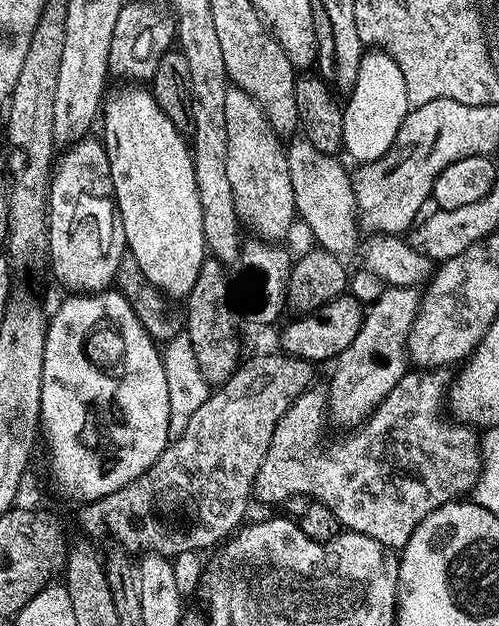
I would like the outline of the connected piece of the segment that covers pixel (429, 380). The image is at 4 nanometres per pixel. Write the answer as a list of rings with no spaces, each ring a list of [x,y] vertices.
[[[406,372],[370,417],[351,435],[348,441],[348,458],[340,458],[340,474],[344,478],[332,478],[336,486],[348,487],[352,494],[328,494],[325,503],[335,510],[341,527],[353,534],[365,534],[383,543],[386,548],[399,552],[404,549],[414,528],[431,510],[459,499],[473,489],[480,473],[480,449],[475,429],[463,424],[443,422],[438,412],[442,406],[442,386],[432,372]]]

